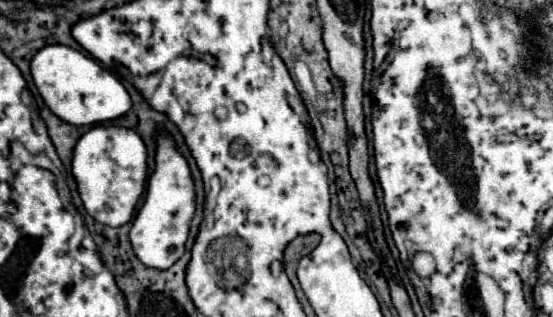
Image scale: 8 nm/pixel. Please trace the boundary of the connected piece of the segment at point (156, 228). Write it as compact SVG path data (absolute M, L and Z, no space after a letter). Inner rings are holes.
M161 133L157 137L155 171L147 181L147 197L131 227L131 245L135 255L149 267L169 269L169 265L183 255L185 241L189 233L189 221L195 213L195 187L187 161L177 153L175 143L169 135Z

